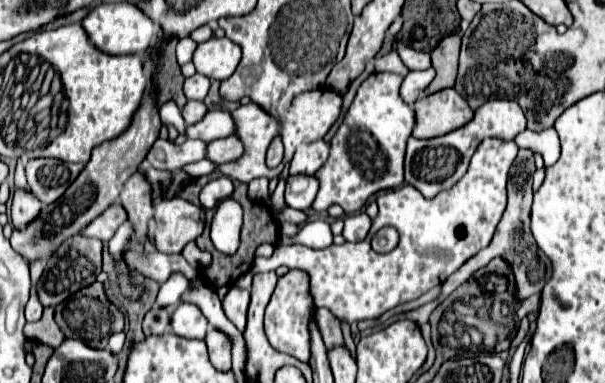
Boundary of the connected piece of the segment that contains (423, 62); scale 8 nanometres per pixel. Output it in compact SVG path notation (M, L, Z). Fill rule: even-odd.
M400 46L398 52L400 52L402 62L404 62L410 70L426 70L426 68L432 66L430 54L426 54L426 52L418 52L418 50L408 48L408 46Z

